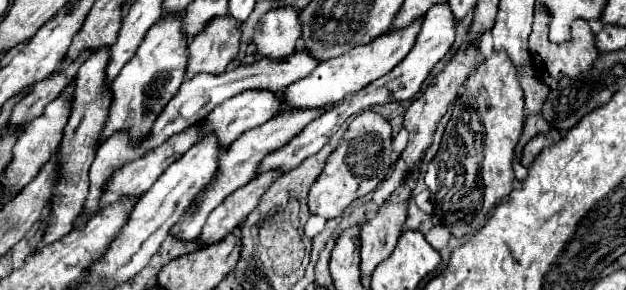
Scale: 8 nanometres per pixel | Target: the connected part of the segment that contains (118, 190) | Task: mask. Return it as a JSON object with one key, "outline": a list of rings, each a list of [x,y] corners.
{"outline":[[[198,123],[196,127],[190,127],[188,131],[184,131],[184,133],[180,133],[180,135],[172,135],[172,139],[168,139],[168,143],[164,143],[164,147],[156,147],[156,151],[150,151],[150,153],[144,155],[142,159],[136,159],[136,161],[124,165],[122,169],[118,169],[118,171],[110,177],[110,181],[106,183],[104,195],[102,195],[102,199],[100,199],[100,209],[104,209],[104,207],[110,205],[110,203],[116,203],[116,201],[118,201],[120,197],[124,197],[124,195],[142,195],[142,193],[146,193],[146,191],[154,185],[154,181],[156,181],[176,159],[180,159],[180,157],[184,155],[184,151],[188,151],[198,139],[200,139],[200,123]]]}

